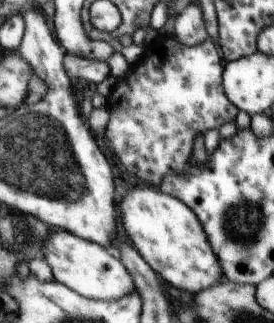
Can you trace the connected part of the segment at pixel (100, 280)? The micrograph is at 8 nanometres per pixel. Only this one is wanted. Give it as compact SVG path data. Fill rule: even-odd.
M56 229L43 242L43 256L53 269L53 278L83 297L97 301L120 298L135 289L130 273L116 252L102 248L74 233Z

